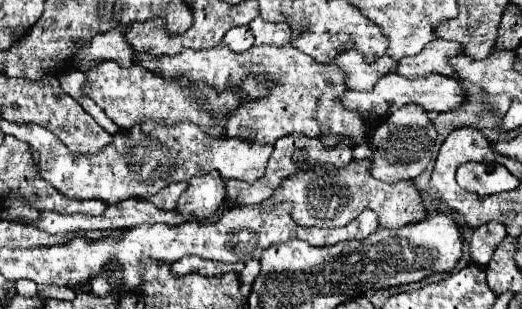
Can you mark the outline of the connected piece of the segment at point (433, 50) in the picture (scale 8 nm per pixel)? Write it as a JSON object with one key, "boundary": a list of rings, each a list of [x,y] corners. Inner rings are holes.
{"boundary":[[[435,39],[425,45],[425,49],[413,57],[401,59],[401,63],[395,67],[395,73],[407,77],[407,79],[419,79],[427,77],[431,73],[441,75],[453,75],[455,69],[449,65],[449,57],[459,55],[461,47],[455,41]]]}

